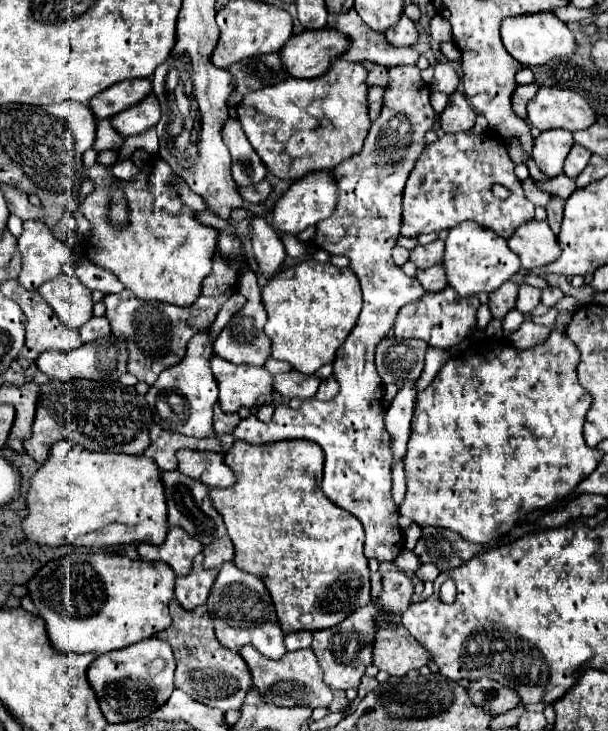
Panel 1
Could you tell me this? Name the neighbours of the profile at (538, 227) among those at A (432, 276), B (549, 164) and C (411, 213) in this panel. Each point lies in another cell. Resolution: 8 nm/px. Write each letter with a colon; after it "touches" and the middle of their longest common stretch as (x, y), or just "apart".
A: apart
B: apart
C: touches (518, 225)

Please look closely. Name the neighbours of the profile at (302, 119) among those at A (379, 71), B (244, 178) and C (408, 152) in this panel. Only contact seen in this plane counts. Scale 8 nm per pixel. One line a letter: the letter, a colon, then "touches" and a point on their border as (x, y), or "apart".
A: touches (367, 73)
B: touches (251, 144)
C: touches (356, 153)

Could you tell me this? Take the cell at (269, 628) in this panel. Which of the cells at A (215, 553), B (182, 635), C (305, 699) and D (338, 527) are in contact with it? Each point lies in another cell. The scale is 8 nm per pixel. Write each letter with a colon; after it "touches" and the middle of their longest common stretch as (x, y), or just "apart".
A: touches (224, 563)
B: touches (215, 634)
C: touches (261, 652)
D: touches (268, 590)

